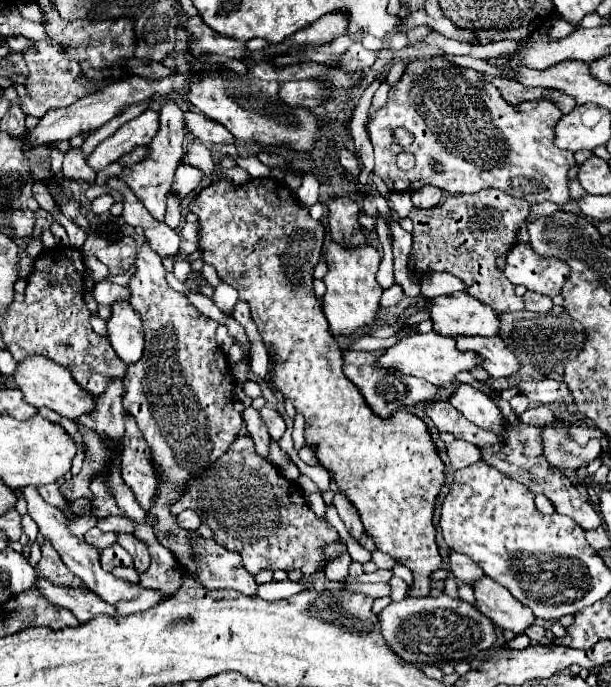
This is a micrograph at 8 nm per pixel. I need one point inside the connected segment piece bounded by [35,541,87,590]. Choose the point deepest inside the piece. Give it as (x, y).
(50, 567)

